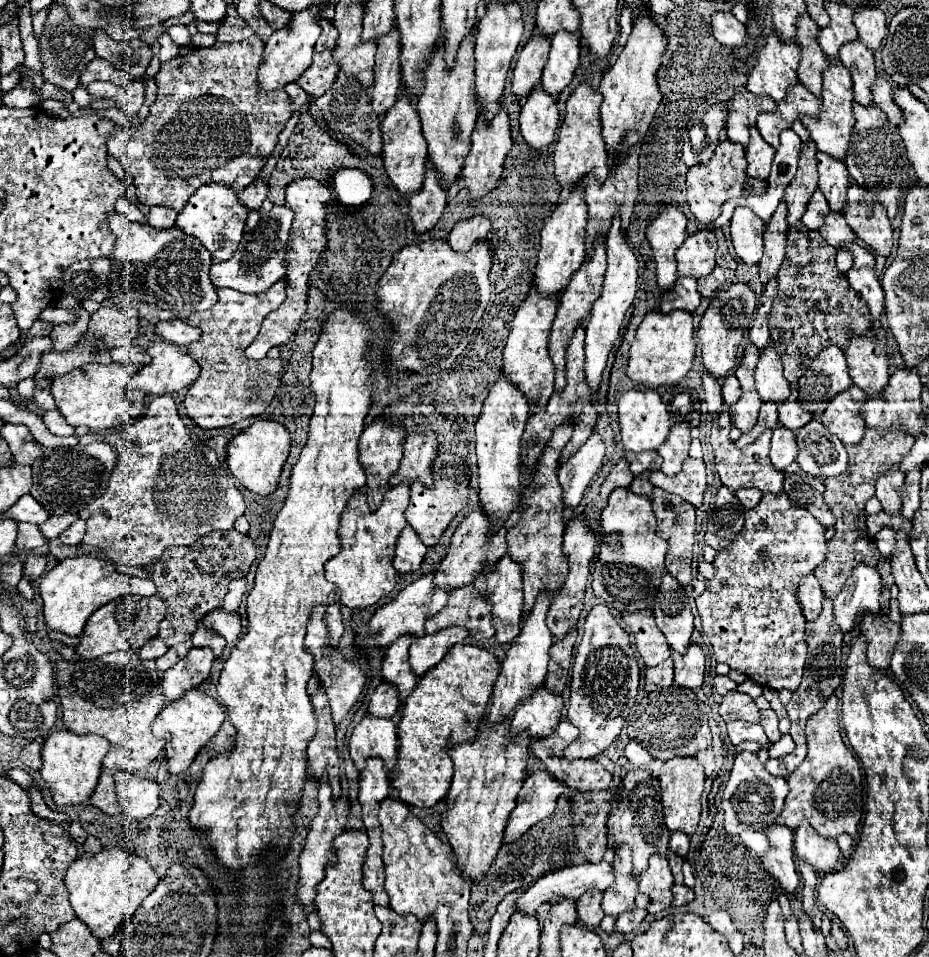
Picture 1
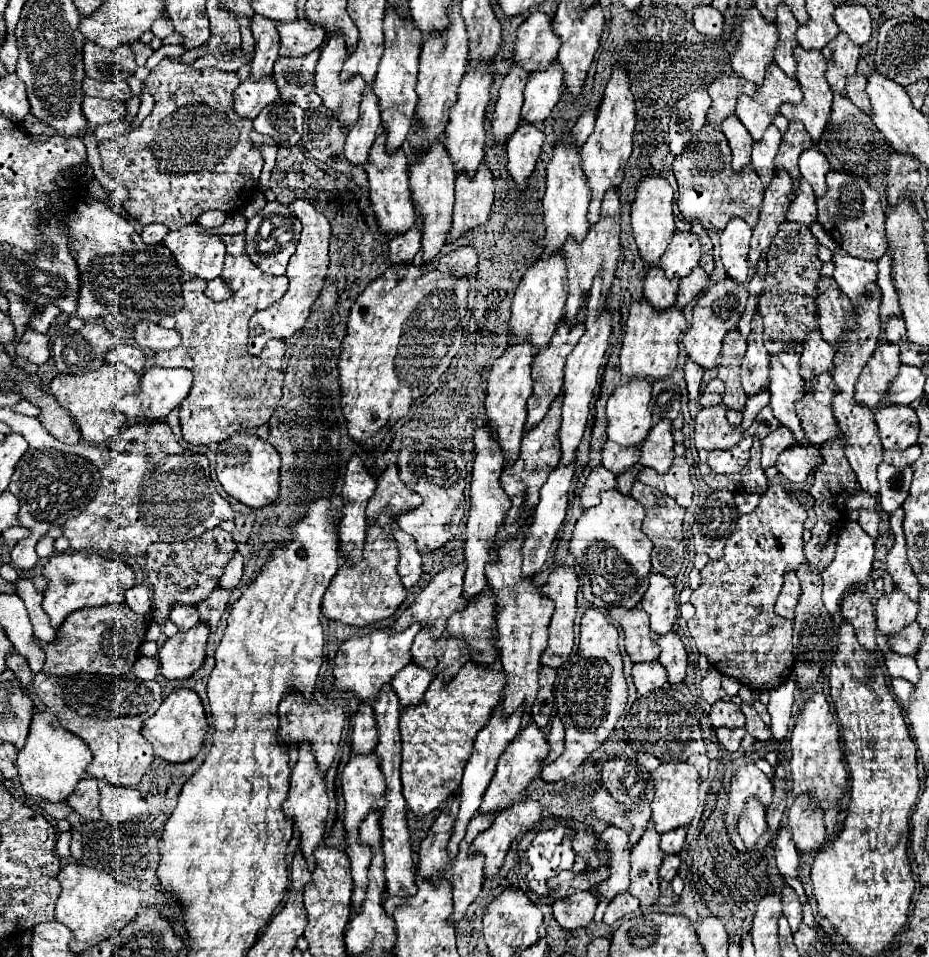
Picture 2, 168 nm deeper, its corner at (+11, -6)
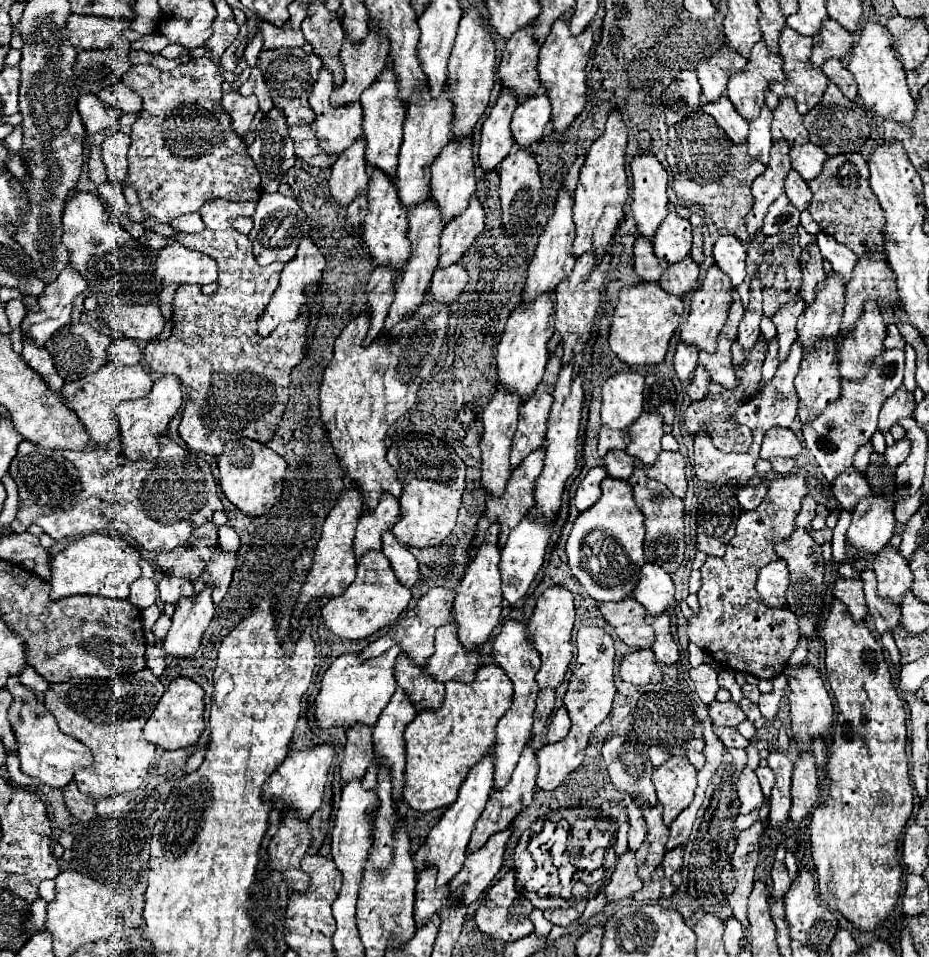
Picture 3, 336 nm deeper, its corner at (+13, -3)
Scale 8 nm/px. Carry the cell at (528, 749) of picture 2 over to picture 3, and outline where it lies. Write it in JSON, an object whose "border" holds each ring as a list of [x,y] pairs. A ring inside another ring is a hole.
{"border":[[[527,745],[523,749],[523,753],[521,753],[521,759],[519,759],[519,763],[517,763],[517,767],[515,767],[509,783],[503,789],[493,789],[491,791],[489,801],[487,801],[483,813],[481,813],[481,817],[475,823],[475,829],[473,829],[473,835],[471,835],[471,841],[469,841],[469,851],[483,847],[483,843],[489,839],[491,833],[501,831],[507,825],[511,825],[511,821],[519,815],[519,811],[525,809],[533,801],[535,777],[537,777],[537,755],[535,755],[535,749],[531,745]]]}

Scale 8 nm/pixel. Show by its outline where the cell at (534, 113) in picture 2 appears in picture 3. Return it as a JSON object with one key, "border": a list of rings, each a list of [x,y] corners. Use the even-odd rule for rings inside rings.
{"border":[[[539,91],[537,95],[523,99],[517,105],[511,121],[511,131],[517,145],[529,147],[533,141],[539,141],[547,131],[549,119],[551,119],[551,101],[545,91]]]}

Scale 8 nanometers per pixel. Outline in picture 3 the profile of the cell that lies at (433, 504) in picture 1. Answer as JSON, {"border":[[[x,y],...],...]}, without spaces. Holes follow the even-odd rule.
{"border":[[[425,481],[425,495],[417,507],[407,507],[403,519],[391,529],[401,545],[407,547],[435,547],[439,545],[455,527],[457,513],[461,507],[463,481]]]}

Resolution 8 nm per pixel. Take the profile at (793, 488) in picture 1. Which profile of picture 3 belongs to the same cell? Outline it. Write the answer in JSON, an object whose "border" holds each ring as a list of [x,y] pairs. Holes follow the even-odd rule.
{"border":[[[807,495],[803,499],[801,510],[795,519],[796,526],[810,532],[812,530],[811,522],[816,516],[816,507],[817,502],[810,495]]]}

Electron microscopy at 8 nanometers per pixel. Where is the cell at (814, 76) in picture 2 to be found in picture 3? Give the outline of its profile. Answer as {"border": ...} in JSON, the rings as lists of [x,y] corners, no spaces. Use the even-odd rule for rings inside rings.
{"border":[[[785,27],[785,31],[781,33],[781,39],[779,39],[779,49],[781,49],[781,57],[783,57],[783,69],[787,71],[787,81],[785,83],[771,83],[771,91],[777,97],[795,99],[797,111],[801,115],[807,115],[819,103],[819,99],[823,97],[823,93],[829,85],[827,75],[821,69],[811,67],[811,63],[809,63],[809,55],[811,55],[811,49],[813,49],[813,39],[797,35],[797,31],[793,31],[791,27]]]}

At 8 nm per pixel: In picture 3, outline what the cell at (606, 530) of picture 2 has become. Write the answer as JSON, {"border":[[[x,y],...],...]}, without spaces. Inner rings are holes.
{"border":[[[613,477],[603,479],[599,501],[579,513],[567,539],[567,557],[571,573],[595,601],[621,601],[633,593],[641,579],[645,525],[643,513],[633,501],[633,491],[627,481]]]}

